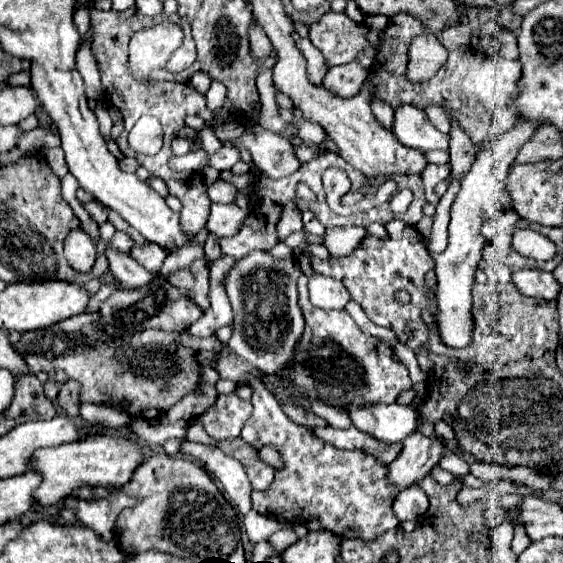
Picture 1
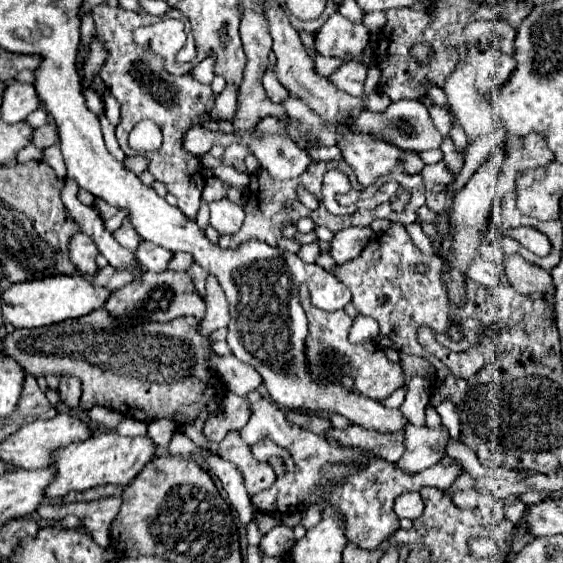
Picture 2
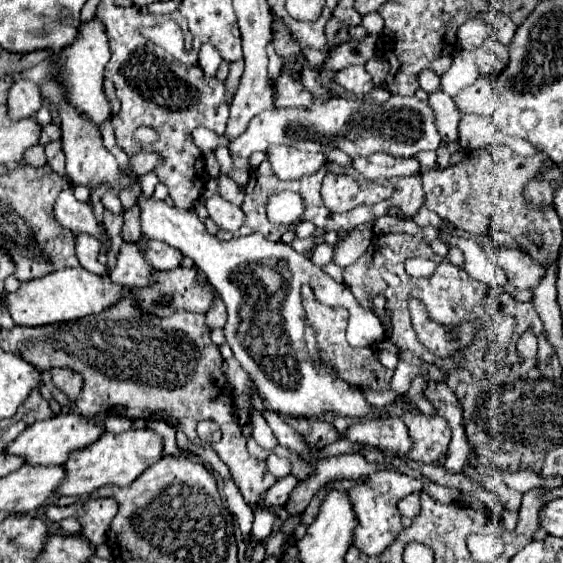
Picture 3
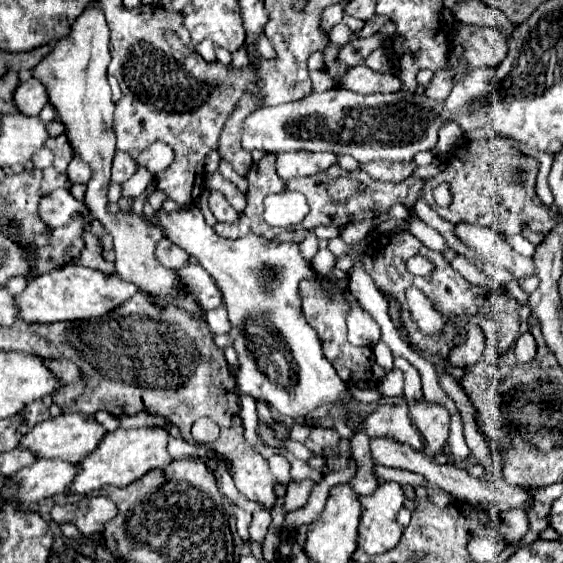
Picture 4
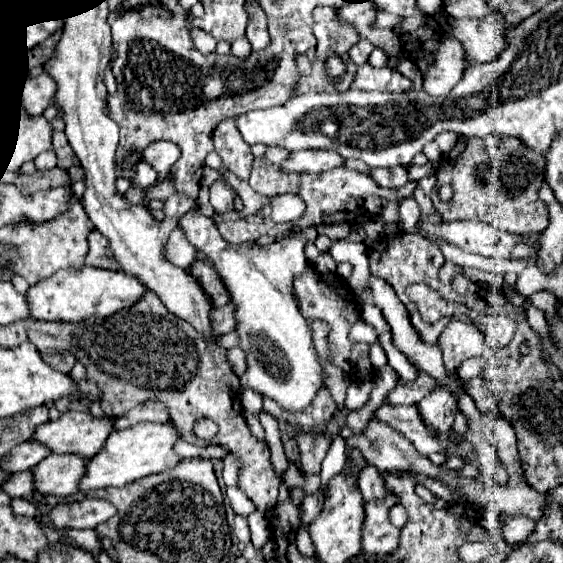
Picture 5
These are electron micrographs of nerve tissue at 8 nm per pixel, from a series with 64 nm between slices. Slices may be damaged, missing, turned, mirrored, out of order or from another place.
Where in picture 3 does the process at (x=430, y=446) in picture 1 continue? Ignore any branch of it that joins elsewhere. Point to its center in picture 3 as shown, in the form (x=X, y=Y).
(x=431, y=434)

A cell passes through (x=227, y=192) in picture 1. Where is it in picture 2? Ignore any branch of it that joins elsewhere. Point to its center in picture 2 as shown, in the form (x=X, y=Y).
(x=215, y=190)

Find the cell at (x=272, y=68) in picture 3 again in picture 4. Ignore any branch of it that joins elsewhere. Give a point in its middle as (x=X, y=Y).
(x=263, y=45)

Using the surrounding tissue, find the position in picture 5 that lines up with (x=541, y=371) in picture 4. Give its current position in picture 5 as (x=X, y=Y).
(x=541, y=371)

